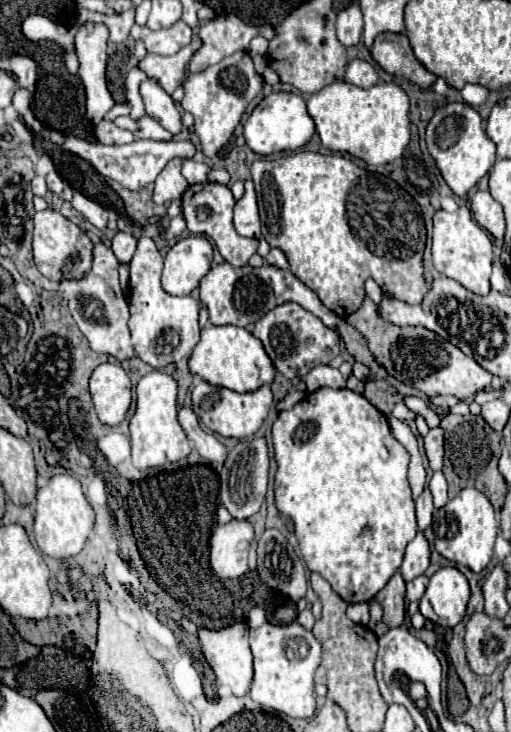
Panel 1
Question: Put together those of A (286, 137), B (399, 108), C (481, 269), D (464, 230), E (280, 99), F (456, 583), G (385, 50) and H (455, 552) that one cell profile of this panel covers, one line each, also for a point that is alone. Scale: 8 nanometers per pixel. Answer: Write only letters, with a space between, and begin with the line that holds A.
A E
B
C D
F
G
H

